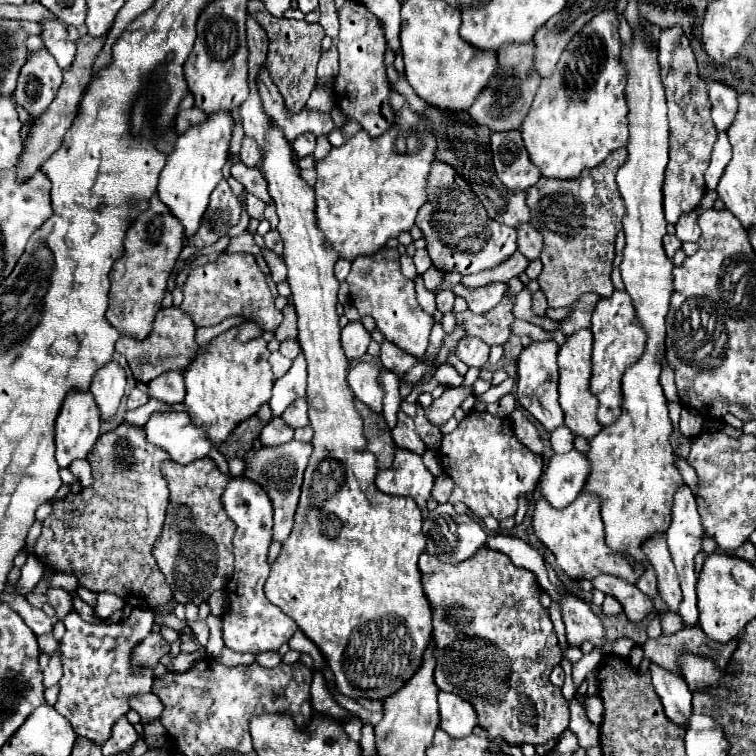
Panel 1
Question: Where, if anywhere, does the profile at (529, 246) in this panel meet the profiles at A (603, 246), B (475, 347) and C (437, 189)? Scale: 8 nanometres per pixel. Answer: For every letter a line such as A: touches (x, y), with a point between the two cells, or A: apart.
A: touches (540, 235)
B: apart
C: touches (516, 239)

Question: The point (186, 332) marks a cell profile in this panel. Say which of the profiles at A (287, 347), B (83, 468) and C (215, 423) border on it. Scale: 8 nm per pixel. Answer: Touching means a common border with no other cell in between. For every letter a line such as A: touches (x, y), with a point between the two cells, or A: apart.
A: apart
B: apart
C: touches (190, 360)

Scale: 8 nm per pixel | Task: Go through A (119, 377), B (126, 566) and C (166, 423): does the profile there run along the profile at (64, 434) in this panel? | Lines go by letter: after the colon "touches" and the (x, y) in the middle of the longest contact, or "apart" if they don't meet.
A: touches (96, 404)
B: touches (94, 444)
C: apart

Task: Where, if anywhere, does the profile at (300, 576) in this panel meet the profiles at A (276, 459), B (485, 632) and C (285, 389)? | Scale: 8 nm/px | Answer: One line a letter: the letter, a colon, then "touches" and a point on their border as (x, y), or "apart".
A: touches (300, 492)
B: touches (424, 593)
C: touches (306, 373)

